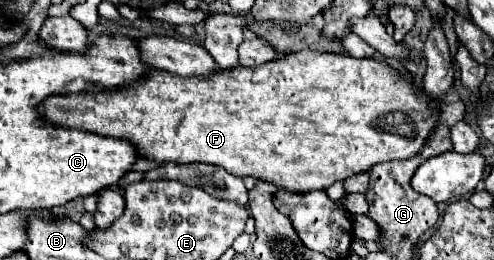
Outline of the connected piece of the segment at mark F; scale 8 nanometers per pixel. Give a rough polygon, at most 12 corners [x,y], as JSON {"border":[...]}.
{"border":[[288,54],[50,96],[58,126],[290,192],[412,158],[438,102]]}

